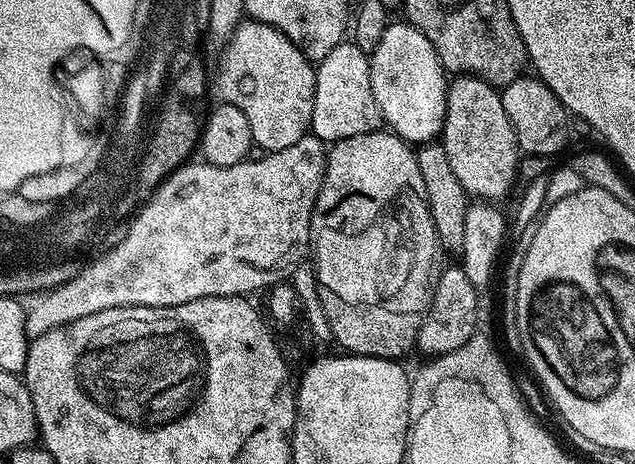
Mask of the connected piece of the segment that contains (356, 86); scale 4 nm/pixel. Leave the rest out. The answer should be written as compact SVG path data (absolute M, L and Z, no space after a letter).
M353 41L338 43L315 67L315 100L310 134L330 145L345 137L358 137L361 133L380 130L383 115L373 97L371 61Z

